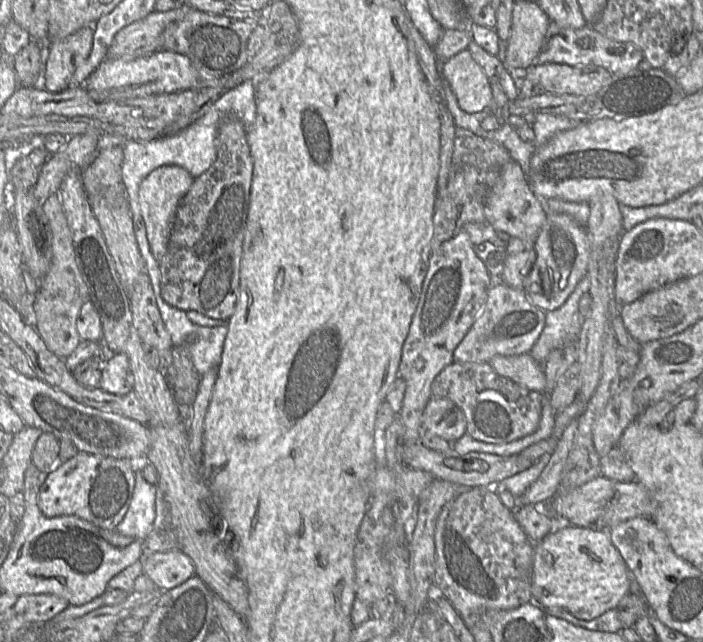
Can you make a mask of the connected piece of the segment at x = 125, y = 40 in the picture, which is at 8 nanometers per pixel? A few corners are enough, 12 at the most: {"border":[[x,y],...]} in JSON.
{"border":[[191,8],[153,10],[114,36],[106,58],[159,51],[165,28]]}

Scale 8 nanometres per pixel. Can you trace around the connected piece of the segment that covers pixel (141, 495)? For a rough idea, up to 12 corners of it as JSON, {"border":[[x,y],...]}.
{"border":[[136,465],[125,516],[115,530],[144,540],[155,519],[156,485]]}

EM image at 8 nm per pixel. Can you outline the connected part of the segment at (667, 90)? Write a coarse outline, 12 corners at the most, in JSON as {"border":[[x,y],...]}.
{"border":[[640,65],[591,95],[549,92],[510,102],[511,115],[622,120],[687,94],[662,68]]}

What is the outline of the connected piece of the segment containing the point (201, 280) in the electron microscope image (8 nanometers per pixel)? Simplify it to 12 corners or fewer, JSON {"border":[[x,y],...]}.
{"border":[[223,120],[160,261],[168,304],[228,321],[253,161]]}

